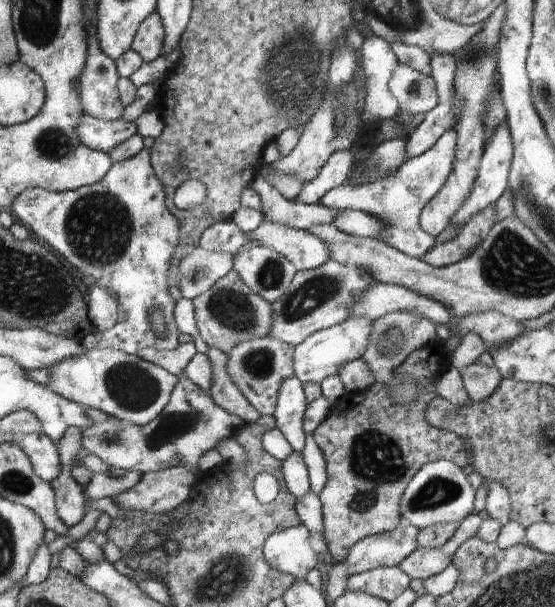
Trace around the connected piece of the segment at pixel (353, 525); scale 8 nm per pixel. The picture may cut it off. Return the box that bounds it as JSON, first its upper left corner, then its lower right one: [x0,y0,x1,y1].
[313,343,472,562]

